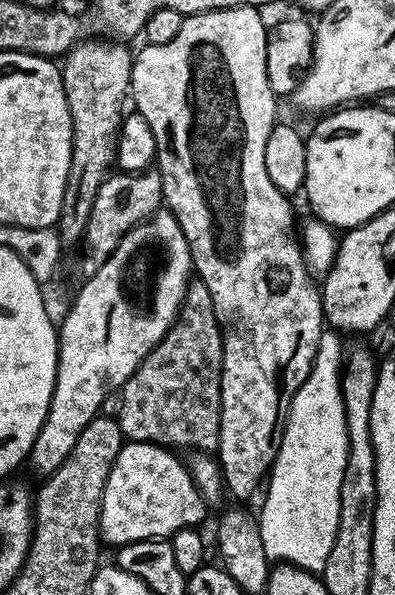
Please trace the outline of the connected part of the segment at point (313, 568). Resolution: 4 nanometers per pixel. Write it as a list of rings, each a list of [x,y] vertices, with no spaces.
[[[336,331],[321,332],[314,363],[310,375],[298,387],[290,403],[282,443],[278,447],[276,461],[271,467],[266,481],[268,494],[264,497],[264,506],[258,509],[258,520],[262,531],[262,543],[266,547],[269,562],[295,565],[308,573],[323,574],[330,547],[334,547],[334,535],[338,531],[338,511],[340,510],[340,492],[342,475],[346,471],[348,454],[348,436],[346,435],[346,407],[342,399],[340,375],[346,360],[346,348],[340,343],[341,334]]]

